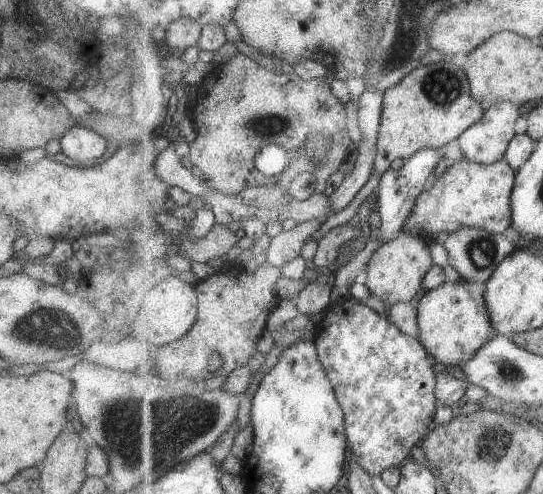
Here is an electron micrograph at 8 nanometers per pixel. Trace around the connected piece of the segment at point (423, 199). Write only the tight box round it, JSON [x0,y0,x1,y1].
[404,157,518,245]

